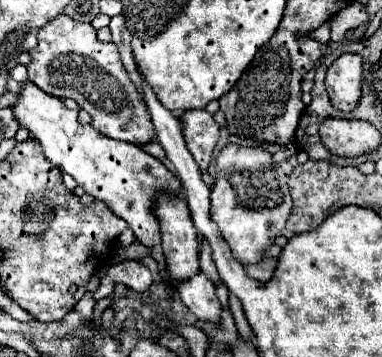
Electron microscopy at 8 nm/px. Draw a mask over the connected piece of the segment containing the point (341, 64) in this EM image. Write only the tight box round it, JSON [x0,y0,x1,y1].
[326,54,362,110]

